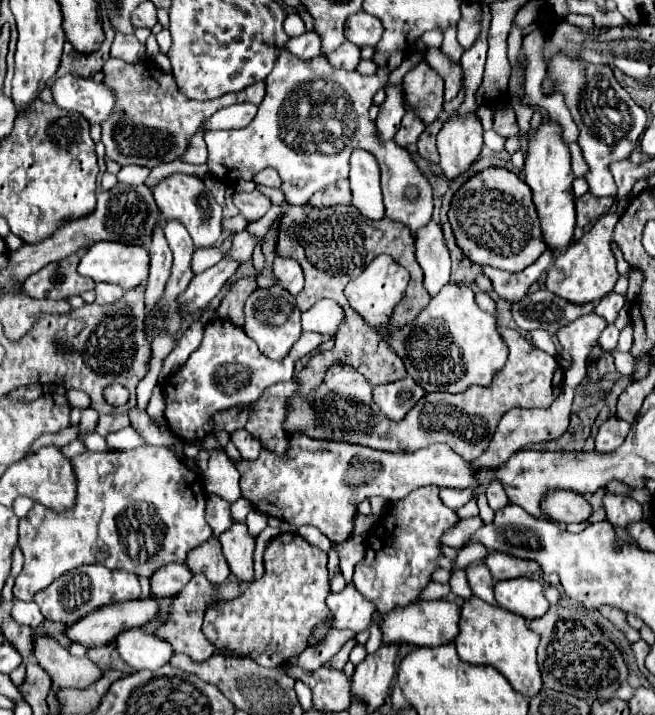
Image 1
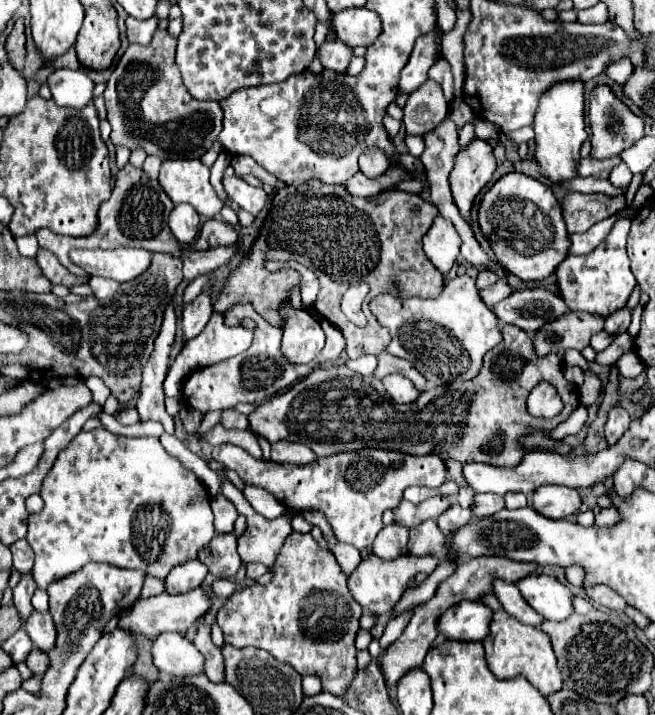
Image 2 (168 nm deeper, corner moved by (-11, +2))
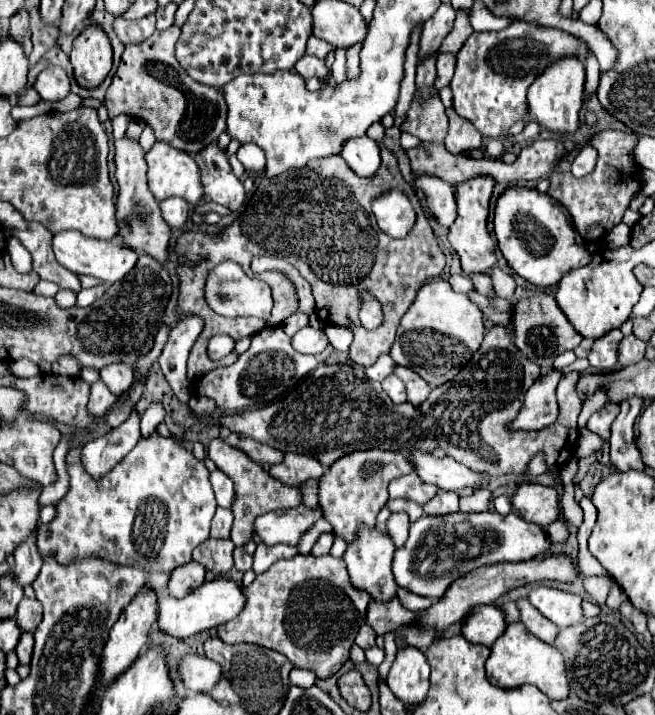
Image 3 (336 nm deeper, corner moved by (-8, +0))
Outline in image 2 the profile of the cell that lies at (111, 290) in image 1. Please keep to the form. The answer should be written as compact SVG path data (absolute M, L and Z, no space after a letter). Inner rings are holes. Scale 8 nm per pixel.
M90 276L86 284L90 286L90 290L96 298L110 298L112 294L116 294L116 290L120 286L118 282L110 280L110 278L102 278L102 276Z

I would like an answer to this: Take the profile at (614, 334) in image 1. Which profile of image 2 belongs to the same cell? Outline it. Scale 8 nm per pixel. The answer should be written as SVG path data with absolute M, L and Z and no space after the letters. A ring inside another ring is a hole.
M602 330L600 334L596 334L596 336L590 340L590 346L592 346L592 350L602 352L602 350L606 350L606 348L610 346L612 340L614 340L614 338L612 338L610 334L604 334L604 330Z

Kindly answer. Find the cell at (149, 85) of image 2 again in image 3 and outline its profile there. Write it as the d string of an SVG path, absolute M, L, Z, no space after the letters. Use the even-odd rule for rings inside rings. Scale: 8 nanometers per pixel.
M171 26L163 32L157 30L141 44L125 46L121 64L107 88L103 104L107 106L111 120L121 114L139 118L153 128L155 140L165 140L177 150L197 154L205 144L213 144L213 140L225 132L227 104L221 90L201 86L179 66L175 60L175 42L179 32L181 30L177 26Z

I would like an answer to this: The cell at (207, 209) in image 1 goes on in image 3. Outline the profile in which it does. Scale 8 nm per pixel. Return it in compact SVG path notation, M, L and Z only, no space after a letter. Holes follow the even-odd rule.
M155 142L153 148L145 154L145 160L149 166L149 170L147 170L149 188L159 202L165 198L173 198L173 196L187 200L191 206L199 206L203 202L205 192L201 188L201 172L197 168L197 162L187 152L175 150L165 142Z

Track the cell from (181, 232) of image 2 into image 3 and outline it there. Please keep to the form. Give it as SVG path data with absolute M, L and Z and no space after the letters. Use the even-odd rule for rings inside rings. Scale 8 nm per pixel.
M169 198L159 202L161 212L163 212L163 220L171 226L171 228L185 228L187 220L189 220L189 204L181 198Z

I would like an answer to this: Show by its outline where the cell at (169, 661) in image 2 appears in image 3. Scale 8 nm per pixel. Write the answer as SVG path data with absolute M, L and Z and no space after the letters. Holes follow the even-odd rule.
M199 654L183 656L183 660L177 664L175 670L189 694L211 692L211 688L217 684L217 680L221 676L219 664L205 656L199 656Z

